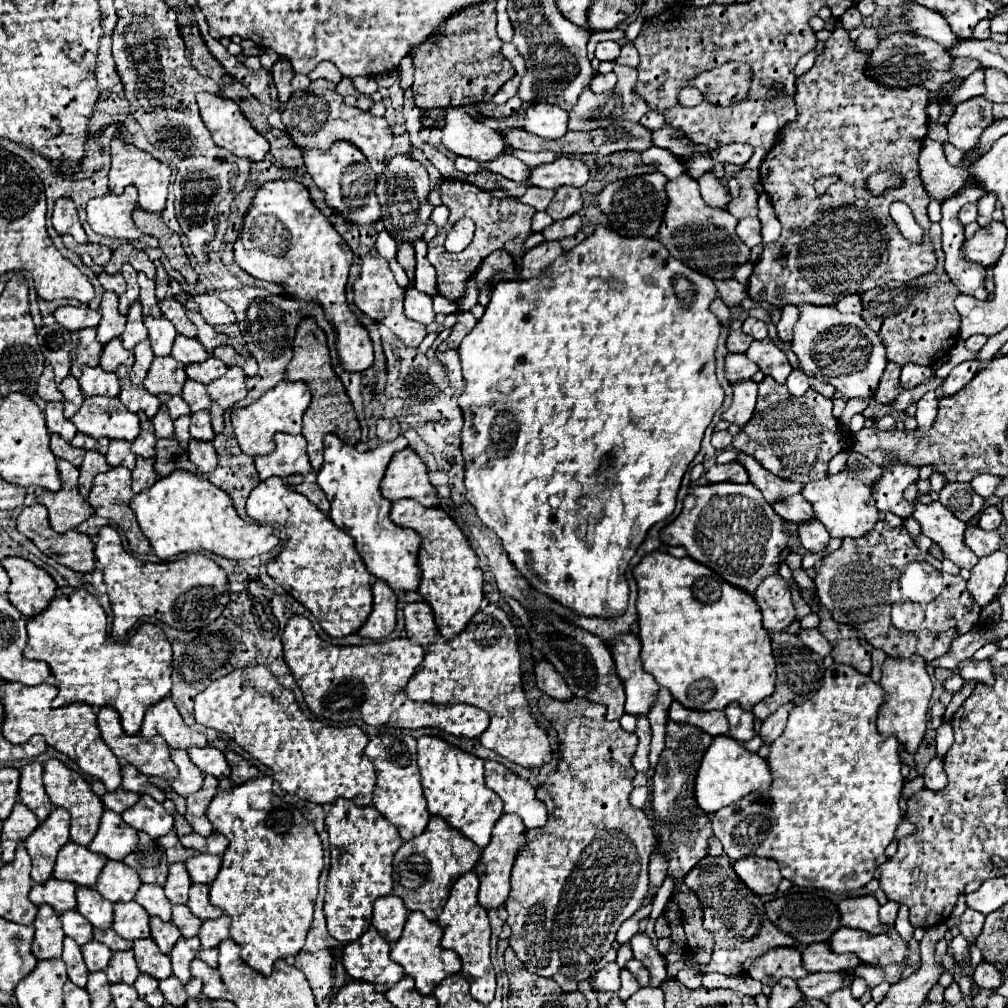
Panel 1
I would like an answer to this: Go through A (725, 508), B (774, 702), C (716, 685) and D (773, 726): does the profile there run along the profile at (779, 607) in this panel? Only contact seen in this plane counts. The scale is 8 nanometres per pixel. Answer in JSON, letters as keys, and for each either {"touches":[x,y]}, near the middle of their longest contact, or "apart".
{"A":{"touches":[761,580]},"B":{"touches":[775,630]},"C":{"touches":[760,612]},"D":"apart"}

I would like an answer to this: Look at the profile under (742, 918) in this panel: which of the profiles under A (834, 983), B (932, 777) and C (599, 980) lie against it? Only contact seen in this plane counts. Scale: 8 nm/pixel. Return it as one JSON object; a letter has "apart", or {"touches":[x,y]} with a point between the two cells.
{"A":"apart","B":"apart","C":"apart"}

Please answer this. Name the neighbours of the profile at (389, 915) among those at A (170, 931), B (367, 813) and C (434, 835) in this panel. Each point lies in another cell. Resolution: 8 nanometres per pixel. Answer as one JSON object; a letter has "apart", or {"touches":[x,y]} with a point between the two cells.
{"A":"apart","B":{"touches":[373,903]},"C":{"touches":[401,900]}}

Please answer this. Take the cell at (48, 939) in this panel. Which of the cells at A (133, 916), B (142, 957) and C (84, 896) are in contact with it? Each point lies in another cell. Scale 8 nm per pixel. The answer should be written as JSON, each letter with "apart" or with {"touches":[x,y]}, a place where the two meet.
{"A":"apart","B":"apart","C":"apart"}

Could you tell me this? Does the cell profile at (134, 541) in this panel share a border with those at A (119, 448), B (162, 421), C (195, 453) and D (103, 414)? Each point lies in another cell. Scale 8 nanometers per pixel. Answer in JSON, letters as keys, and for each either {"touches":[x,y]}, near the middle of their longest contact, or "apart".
{"A":{"touches":[120,465]},"B":"apart","C":"apart","D":"apart"}

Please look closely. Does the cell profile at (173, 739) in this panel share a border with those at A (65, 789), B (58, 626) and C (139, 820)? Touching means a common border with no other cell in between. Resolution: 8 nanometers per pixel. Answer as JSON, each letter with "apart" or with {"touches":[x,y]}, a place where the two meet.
{"A":"apart","B":{"touches":[146,712]},"C":"apart"}

